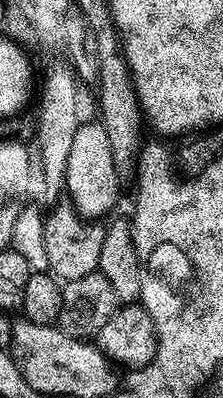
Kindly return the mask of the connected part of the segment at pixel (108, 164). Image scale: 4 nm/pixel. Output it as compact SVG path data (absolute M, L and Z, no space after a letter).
M81 122L74 133L74 142L70 148L70 158L66 161L64 185L66 195L85 217L102 217L106 211L120 199L121 172L114 165L114 153L110 149L110 137L106 137L103 122Z

